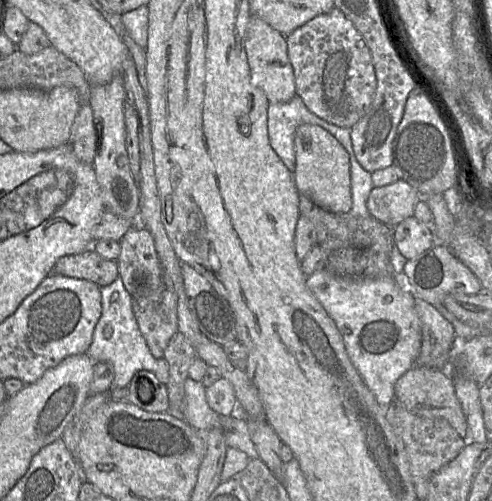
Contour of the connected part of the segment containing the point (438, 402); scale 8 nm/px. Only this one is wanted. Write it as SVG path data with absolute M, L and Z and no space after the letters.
M415 364L396 381L394 393L394 401L400 403L409 412L428 418L442 417L464 439L467 431L467 418L457 398L451 375L439 369L420 367Z

